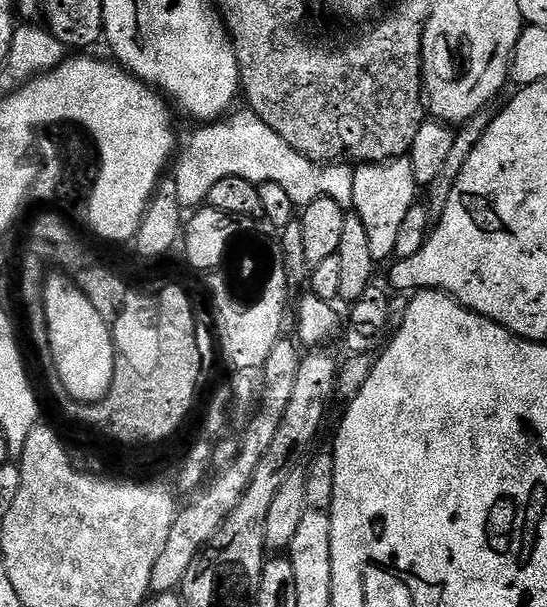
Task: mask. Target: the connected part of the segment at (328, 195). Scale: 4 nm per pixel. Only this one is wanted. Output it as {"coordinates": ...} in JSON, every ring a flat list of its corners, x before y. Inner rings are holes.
{"coordinates":[[236,111,220,121,198,126,201,128,191,132,180,144,171,178,175,181,175,189,179,189,182,208,200,208,208,200,211,185,223,181,223,177,243,177,256,184,274,183,281,186,291,197,291,201,298,205,316,199,330,199,339,201,341,207,352,208,352,166,341,161,328,165,315,163,303,153,291,149,291,145,287,145,287,141,279,133,275,133,275,129,271,129,271,125,264,123,254,111]]}

